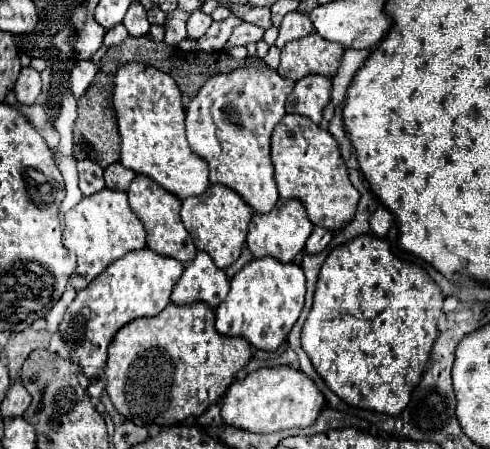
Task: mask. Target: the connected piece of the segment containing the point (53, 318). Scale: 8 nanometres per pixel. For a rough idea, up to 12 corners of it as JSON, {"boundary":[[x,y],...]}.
{"boundary":[[77,291],[65,295],[47,313],[47,331],[57,333],[65,307],[75,299]]}

